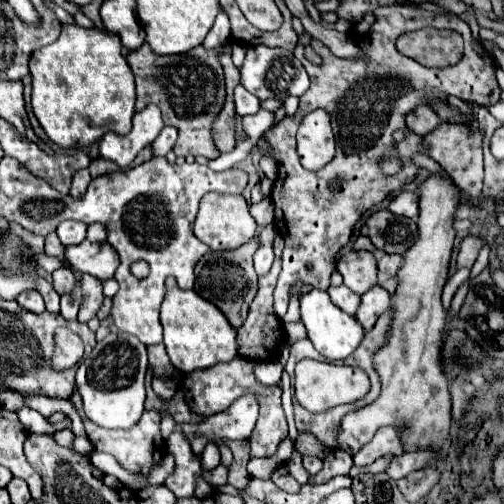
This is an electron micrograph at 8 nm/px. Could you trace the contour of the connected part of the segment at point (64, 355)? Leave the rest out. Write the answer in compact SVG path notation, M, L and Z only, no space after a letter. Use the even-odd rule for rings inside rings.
M61 327L55 335L53 369L69 369L83 357L83 341L69 327Z

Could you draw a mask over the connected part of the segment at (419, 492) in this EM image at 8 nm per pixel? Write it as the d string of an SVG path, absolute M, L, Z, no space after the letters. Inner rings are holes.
M427 467L427 469L409 473L407 477L399 479L399 481L397 481L397 487L399 487L399 491L403 493L403 497L405 497L409 503L417 503L421 497L425 497L425 495L433 489L433 485L435 485L437 481L439 481L437 469Z

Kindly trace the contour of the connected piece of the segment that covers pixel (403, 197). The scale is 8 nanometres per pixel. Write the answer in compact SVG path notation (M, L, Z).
M401 191L393 201L389 203L389 211L395 215L407 215L407 218L417 220L419 215L418 194L411 191Z

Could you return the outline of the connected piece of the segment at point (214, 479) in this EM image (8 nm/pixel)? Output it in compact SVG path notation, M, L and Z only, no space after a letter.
M222 464L218 465L211 471L203 471L205 480L214 486L221 486L227 484L228 468Z

